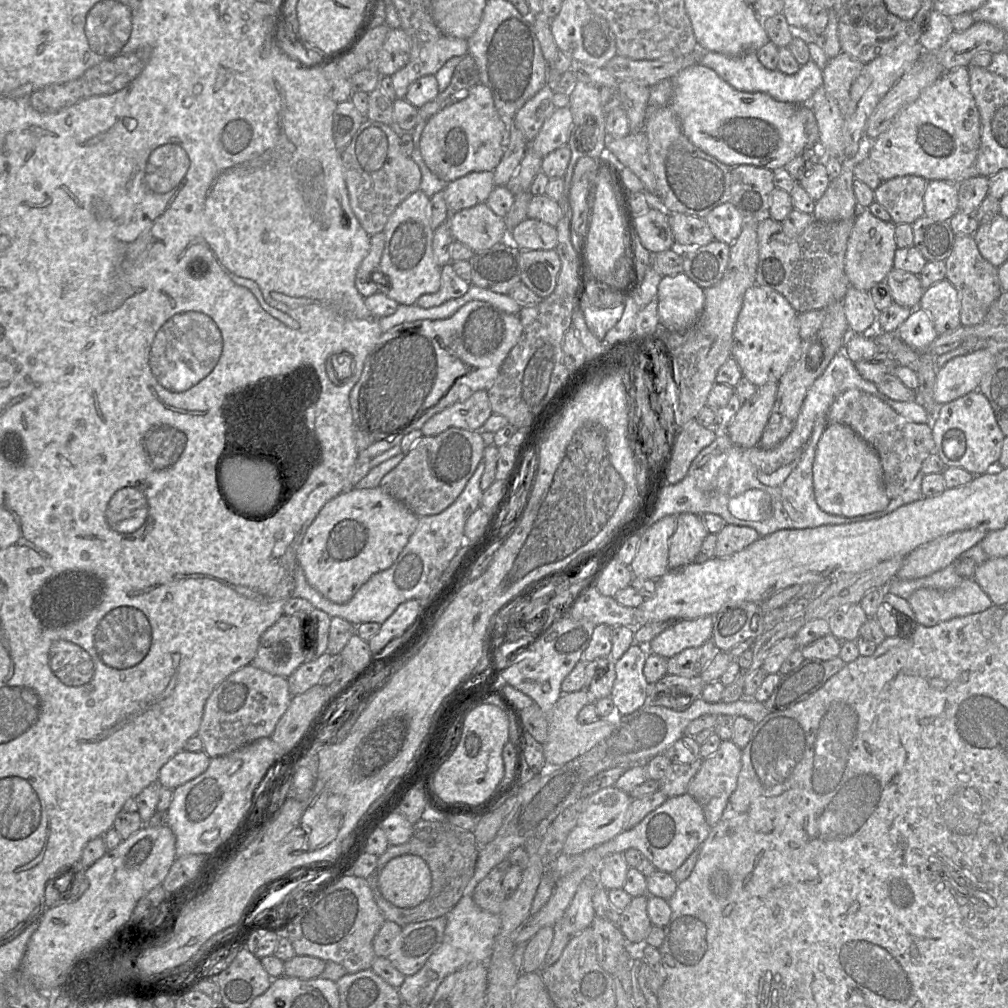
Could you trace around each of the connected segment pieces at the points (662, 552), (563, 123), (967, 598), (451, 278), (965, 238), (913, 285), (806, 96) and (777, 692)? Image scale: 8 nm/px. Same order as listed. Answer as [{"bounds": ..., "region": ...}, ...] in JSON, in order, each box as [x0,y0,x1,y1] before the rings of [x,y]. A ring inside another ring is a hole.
[{"bounds":[629,516,676,579],"region":[[[665,516],[642,533],[629,565],[634,577],[658,579],[667,572],[670,538],[675,529],[676,516]]]},{"bounds":[529,105,573,158],"region":[[[569,105],[558,107],[545,120],[536,137],[529,143],[538,156],[544,158],[556,149],[567,145],[573,126]]]},{"bounds":[907,578,993,627],"region":[[[963,578],[960,584],[949,590],[917,589],[907,601],[917,624],[926,627],[982,612],[993,605],[974,578]]]},{"bounds":[416,263,471,308],"region":[[[451,263],[441,267],[441,286],[436,293],[424,294],[418,298],[416,305],[421,308],[432,308],[448,300],[460,298],[469,289],[471,283],[462,280],[454,271]]]},{"bounds":[945,235,1001,326],"region":[[[956,235],[952,252],[945,260],[946,279],[955,287],[960,299],[960,323],[962,326],[977,325],[985,321],[992,303],[1001,289],[998,267],[982,257],[973,235]]]},{"bounds":[885,268,924,309],"region":[[[893,268],[888,273],[885,282],[890,288],[894,303],[910,309],[919,307],[920,299],[924,291],[919,275]]]},{"bounds":[699,52,822,104],"region":[[[701,52],[699,64],[713,69],[723,80],[733,88],[743,92],[763,92],[782,102],[795,104],[809,103],[814,92],[822,86],[822,69],[810,59],[801,65],[795,74],[785,74],[779,69],[765,68],[755,52],[741,56],[729,56],[718,52]]]},{"bounds":[763,656,844,712],"region":[[[839,656],[831,660],[804,658],[796,668],[780,674],[772,694],[763,703],[770,712],[785,710],[809,698],[844,665]]]}]

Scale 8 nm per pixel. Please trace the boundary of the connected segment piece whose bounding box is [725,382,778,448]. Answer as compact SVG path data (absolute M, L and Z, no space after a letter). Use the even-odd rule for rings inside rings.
M768 382L757 387L755 394L741 405L725 431L735 445L742 448L759 445L777 390L778 382Z

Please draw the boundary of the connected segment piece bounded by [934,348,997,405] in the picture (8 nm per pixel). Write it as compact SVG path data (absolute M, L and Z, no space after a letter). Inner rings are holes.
M983 348L955 357L938 368L934 389L936 403L943 405L969 392L978 390L982 379L994 366L996 355L988 349Z

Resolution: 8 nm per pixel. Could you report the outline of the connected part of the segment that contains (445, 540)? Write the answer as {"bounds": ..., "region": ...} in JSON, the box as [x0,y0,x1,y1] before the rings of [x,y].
{"bounds":[293,459,485,626],"region":[[[482,459],[462,493],[447,509],[436,515],[419,517],[416,530],[395,562],[389,568],[373,574],[346,603],[337,604],[324,598],[308,584],[300,566],[295,568],[293,596],[304,598],[330,617],[341,617],[355,626],[367,622],[382,624],[401,603],[408,600],[426,600],[433,594],[452,558],[465,544],[465,524],[480,507],[483,494],[480,482],[484,469],[485,461]]]}

